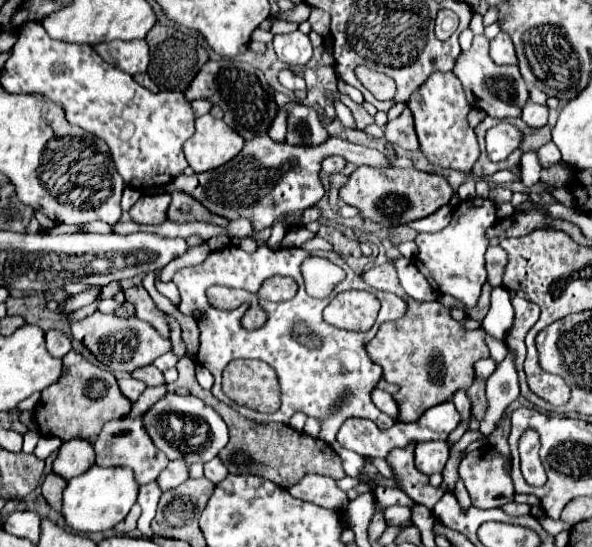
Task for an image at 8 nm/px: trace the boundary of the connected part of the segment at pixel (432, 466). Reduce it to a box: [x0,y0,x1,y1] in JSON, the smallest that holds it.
[415,440,449,476]

